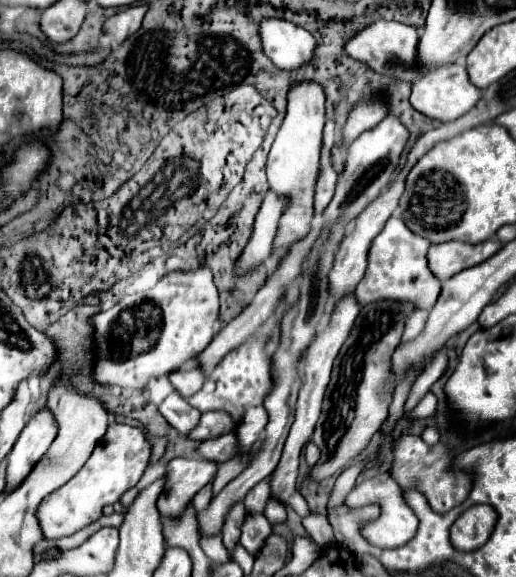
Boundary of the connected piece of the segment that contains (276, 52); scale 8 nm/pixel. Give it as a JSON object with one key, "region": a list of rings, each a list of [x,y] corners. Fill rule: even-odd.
{"region":[[[265,19],[259,33],[265,55],[283,71],[295,71],[307,65],[315,53],[315,39],[295,23]]]}

